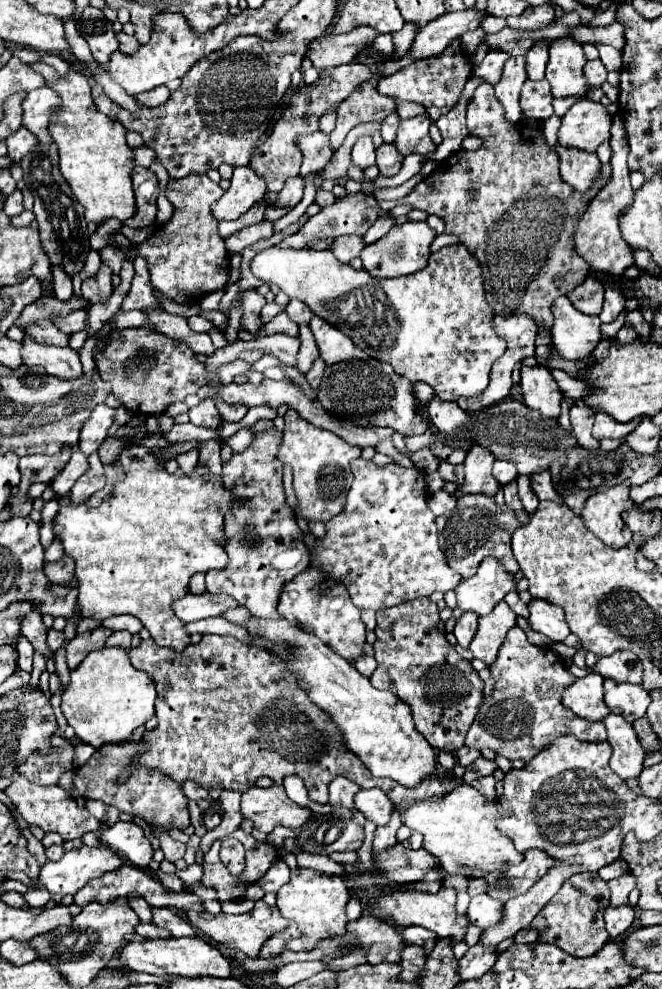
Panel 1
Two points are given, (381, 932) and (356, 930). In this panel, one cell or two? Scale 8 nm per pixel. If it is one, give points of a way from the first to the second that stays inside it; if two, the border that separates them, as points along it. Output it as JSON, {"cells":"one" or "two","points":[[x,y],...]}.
{"cells":"one","points":[[370,931]]}

